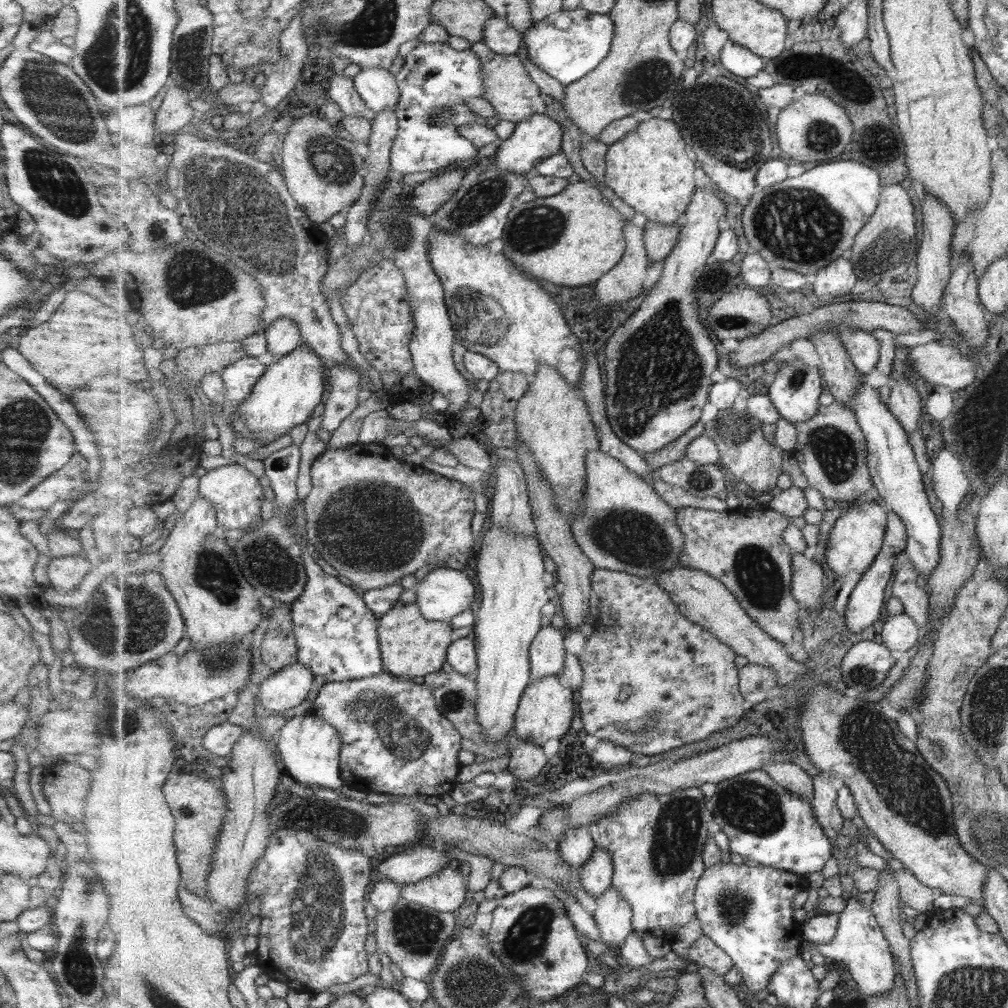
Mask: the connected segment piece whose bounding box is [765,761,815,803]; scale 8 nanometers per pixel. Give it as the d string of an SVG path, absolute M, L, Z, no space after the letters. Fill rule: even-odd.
M782 761L765 770L781 786L799 794L810 803L813 802L813 798L815 798L813 777L802 766Z

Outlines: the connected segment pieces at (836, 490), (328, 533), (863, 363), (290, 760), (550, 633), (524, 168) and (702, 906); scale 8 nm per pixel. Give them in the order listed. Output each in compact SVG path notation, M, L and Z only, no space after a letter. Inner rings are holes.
M831 401L829 405L821 405L820 412L813 419L796 424L796 430L798 443L793 450L794 458L811 487L819 490L825 498L850 504L874 495L868 441L852 409L843 402Z
M359 442L350 448L328 450L314 464L311 470L313 490L307 498L303 499L304 514L306 521L306 531L308 540L313 544L314 552L323 558L329 565L342 576L350 579L353 586L358 586L363 591L375 590L399 583L403 576L414 574L419 568L427 564L437 564L438 566L463 570L471 566L471 554L475 546L475 536L471 530L471 520L475 516L475 500L473 499L473 489L463 484L461 481L450 479L439 473L434 473L425 469L421 465L407 465L400 457L395 458L393 452L383 444L362 444Z
M841 325L839 335L861 374L869 374L871 370L877 368L880 362L881 341L873 336L872 332L855 326Z
M307 711L301 716L292 717L285 723L275 737L280 758L284 762L285 772L304 786L323 786L323 788L341 788L345 779L341 776L341 744L343 739L338 728L327 723L322 716Z
M557 625L542 627L538 632L530 648L530 659L532 660L530 683L564 671L565 658L567 658L567 650L565 650L567 632Z
M545 113L537 114L517 123L517 128L515 128L511 138L499 142L495 146L495 153L492 156L495 164L503 172L509 170L509 172L515 172L515 174L531 177L535 175L537 162L551 158L551 156L557 156L557 153L562 151L563 139L563 130L561 130L559 122L552 120Z
M721 862L710 866L704 873L696 889L696 915L701 920L704 935L709 936L717 946L723 949L734 960L734 966L743 976L744 989L749 995L759 994L769 988L769 980L775 976L777 968L783 962L789 962L793 956L803 954L802 926L795 920L795 910L802 908L800 902L811 889L807 875L797 876L790 871L774 867Z

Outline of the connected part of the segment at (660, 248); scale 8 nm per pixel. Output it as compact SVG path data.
M647 220L645 223L644 242L652 262L661 262L678 245L681 228L678 224L661 224Z

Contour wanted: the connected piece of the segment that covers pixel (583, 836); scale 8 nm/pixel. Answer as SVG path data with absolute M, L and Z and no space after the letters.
M587 826L569 828L559 842L559 852L567 864L581 870L595 852L595 839Z

